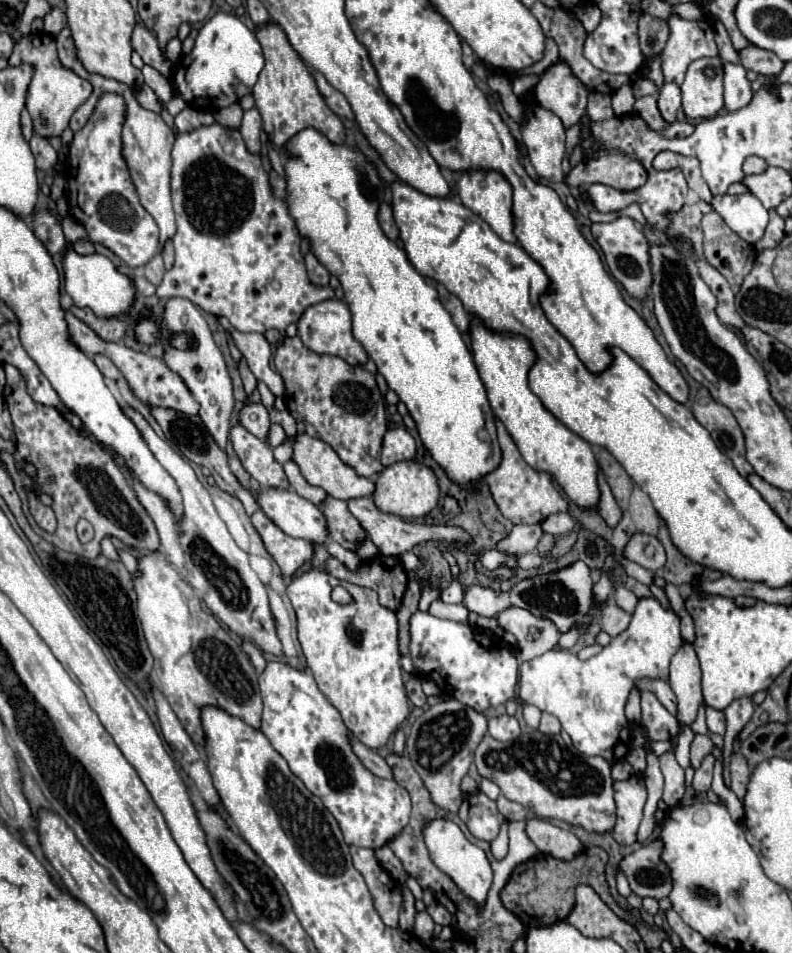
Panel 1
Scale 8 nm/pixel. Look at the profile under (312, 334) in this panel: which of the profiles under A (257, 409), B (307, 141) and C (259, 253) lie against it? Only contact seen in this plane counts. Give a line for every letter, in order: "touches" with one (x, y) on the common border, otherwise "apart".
A: apart
B: touches (351, 329)
C: touches (310, 306)

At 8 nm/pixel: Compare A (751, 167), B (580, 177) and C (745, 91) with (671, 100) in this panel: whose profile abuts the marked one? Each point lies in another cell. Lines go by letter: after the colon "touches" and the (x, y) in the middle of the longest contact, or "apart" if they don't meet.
A: apart
B: apart
C: apart

